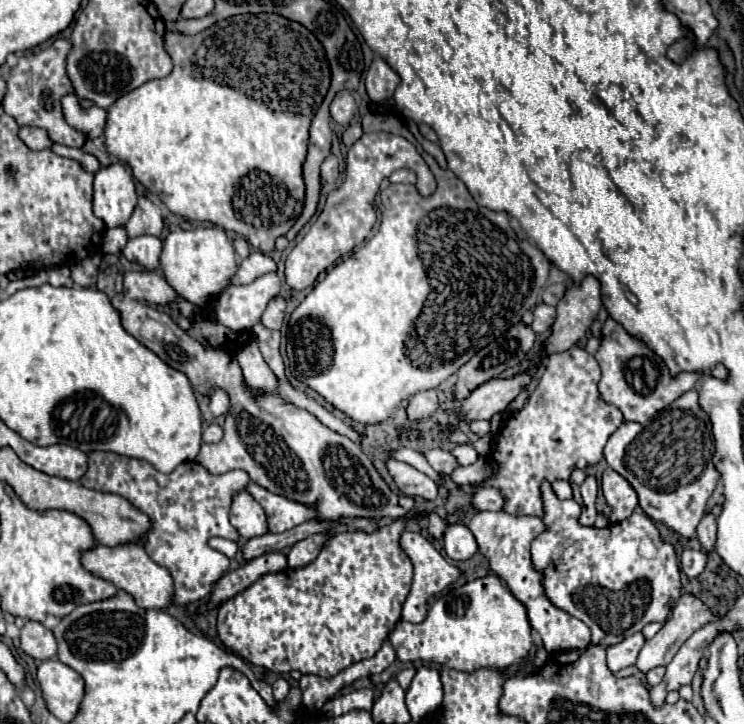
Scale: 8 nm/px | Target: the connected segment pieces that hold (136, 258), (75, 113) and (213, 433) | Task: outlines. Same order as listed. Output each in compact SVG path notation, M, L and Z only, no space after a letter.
M142 235L128 241L124 257L146 271L154 271L160 265L160 251L162 251L162 241L158 237Z
M66 93L60 103L62 103L62 115L68 125L82 131L88 139L98 139L102 135L104 125L106 125L104 109L100 109L96 105L82 107L74 93Z
M210 423L202 431L202 441L204 443L218 443L222 439L222 427L218 423Z

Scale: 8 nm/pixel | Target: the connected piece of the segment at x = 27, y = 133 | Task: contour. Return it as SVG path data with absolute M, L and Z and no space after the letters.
M20 127L18 137L26 143L26 147L30 147L34 151L38 151L38 149L50 149L52 147L52 141L50 141L48 133L38 129L38 127Z

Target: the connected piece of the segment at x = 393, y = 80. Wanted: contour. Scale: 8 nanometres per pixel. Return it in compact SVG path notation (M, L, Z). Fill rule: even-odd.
M376 57L372 61L368 73L366 73L366 91L368 91L368 97L374 103L392 99L398 83L400 83L398 73L382 57Z

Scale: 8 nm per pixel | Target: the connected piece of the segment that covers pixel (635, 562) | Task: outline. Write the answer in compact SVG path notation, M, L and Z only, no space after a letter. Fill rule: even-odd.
M550 481L540 483L542 493L542 523L546 531L534 539L530 553L532 563L536 571L542 571L542 587L546 591L546 597L554 607L570 613L572 617L578 617L584 621L592 631L592 643L598 643L602 647L610 647L614 643L620 643L622 639L642 631L646 623L654 621L654 613L668 613L670 611L670 597L680 595L680 567L676 559L674 545L662 541L660 531L656 529L654 521L640 511L634 511L628 519L610 523L604 529L598 527L584 527L580 525L580 513L582 507L574 499L558 499L554 495L554 489ZM648 539L652 543L652 555L642 555L640 545Z

